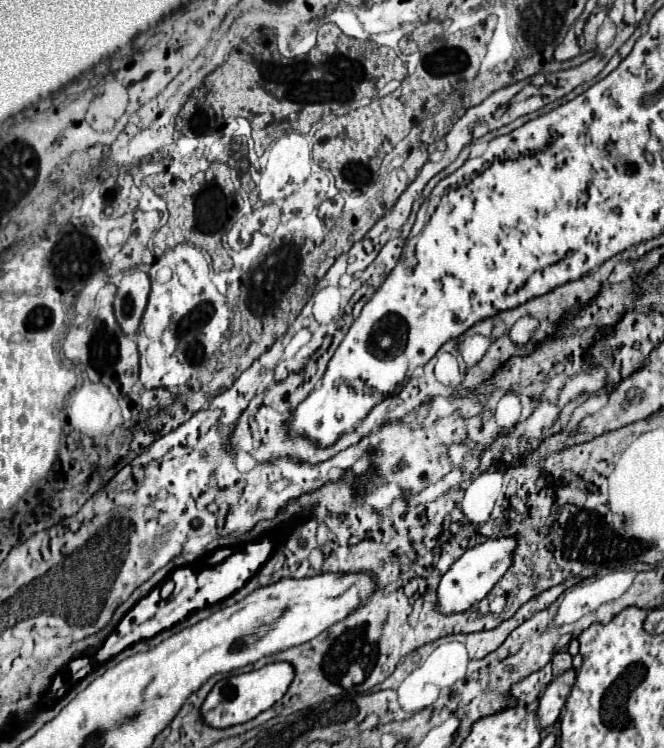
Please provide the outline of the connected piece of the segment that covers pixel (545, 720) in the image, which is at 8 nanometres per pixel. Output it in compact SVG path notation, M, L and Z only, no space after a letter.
M567 669L563 675L555 677L547 689L543 691L541 699L539 699L539 709L537 709L537 717L539 717L539 725L547 727L553 725L561 713L561 707L565 705L565 699L575 683L575 669Z

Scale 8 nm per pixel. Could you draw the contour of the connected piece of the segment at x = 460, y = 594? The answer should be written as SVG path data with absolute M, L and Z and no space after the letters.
M497 537L497 539L487 539L481 545L475 545L467 549L453 565L451 569L441 577L437 595L439 595L439 605L441 613L461 613L481 601L495 585L497 581L507 573L507 569L513 563L513 553L517 549L517 537Z

